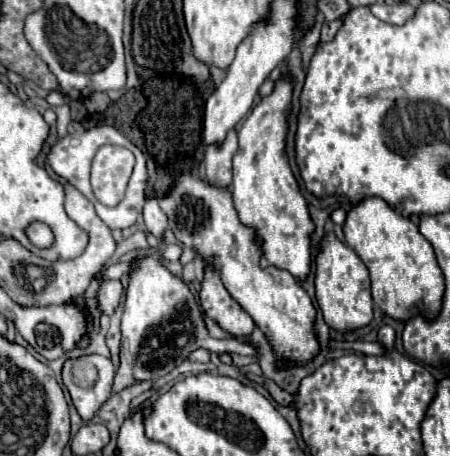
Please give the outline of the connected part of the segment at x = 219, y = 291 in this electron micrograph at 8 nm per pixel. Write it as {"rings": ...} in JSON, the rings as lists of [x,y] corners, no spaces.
{"rings":[[[205,263],[205,275],[199,291],[201,307],[223,331],[233,337],[249,337],[255,329],[253,319],[241,309],[241,305],[227,293],[221,283],[219,269],[213,263]]]}

